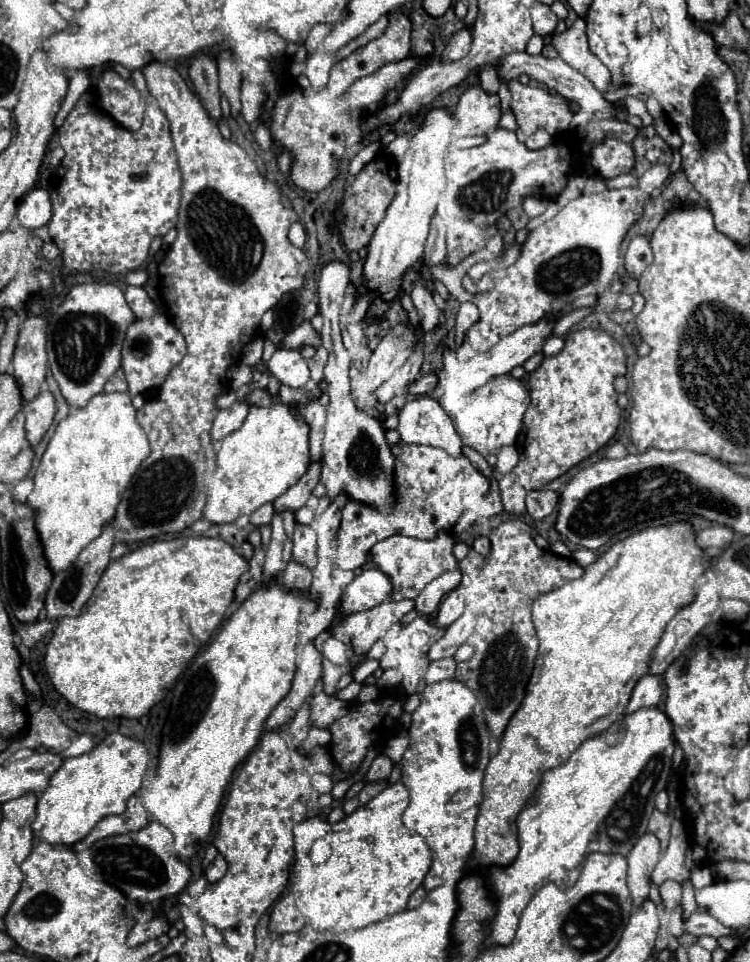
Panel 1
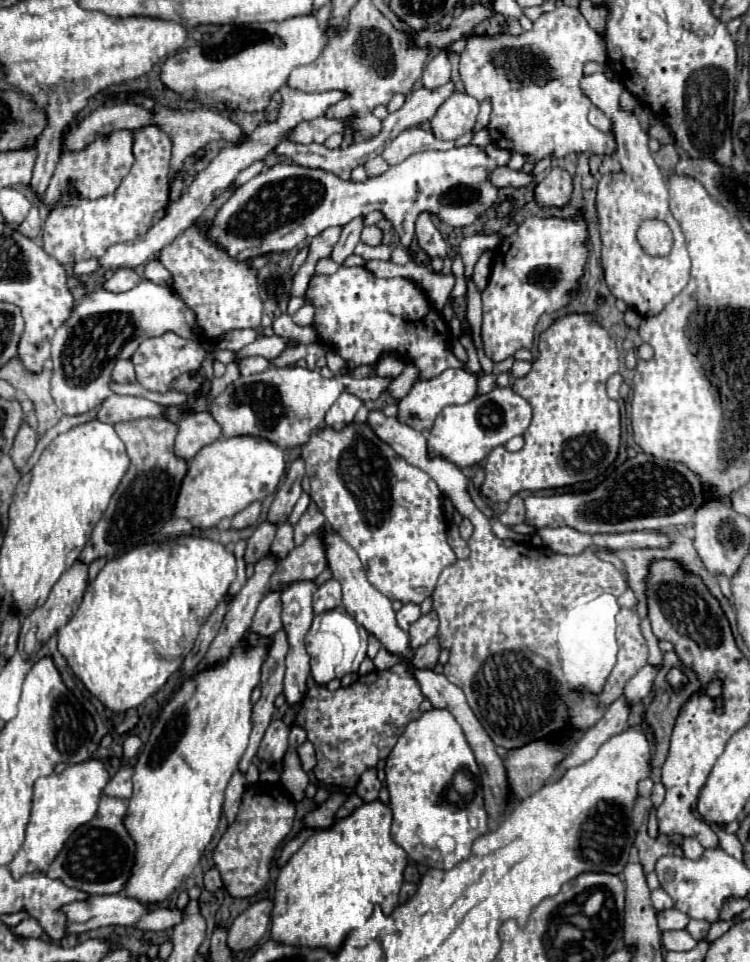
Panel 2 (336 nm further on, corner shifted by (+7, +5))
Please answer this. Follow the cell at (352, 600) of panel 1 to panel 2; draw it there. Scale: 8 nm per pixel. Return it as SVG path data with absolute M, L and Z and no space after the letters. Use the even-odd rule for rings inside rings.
M331 578L315 590L313 610L315 610L315 614L321 614L321 612L333 610L337 606L341 606L341 586L337 580Z

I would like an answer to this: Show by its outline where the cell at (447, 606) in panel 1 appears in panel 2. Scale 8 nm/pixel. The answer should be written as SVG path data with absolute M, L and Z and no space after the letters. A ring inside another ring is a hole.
M433 610L429 614L421 616L409 628L409 644L411 644L411 648L417 650L419 646L427 644L427 640L431 640L437 634L437 628L439 628L439 618L437 618L437 614Z

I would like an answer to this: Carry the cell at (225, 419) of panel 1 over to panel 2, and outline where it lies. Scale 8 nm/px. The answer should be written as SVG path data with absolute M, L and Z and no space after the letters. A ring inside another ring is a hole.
M209 412L193 414L177 424L175 454L183 460L191 460L203 446L221 438L221 426L213 420Z

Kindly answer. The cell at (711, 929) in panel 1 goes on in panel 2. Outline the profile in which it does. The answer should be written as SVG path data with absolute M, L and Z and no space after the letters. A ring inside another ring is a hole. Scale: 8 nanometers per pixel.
M671 908L667 912L657 912L657 922L659 930L683 930L689 922L689 916L685 912Z

